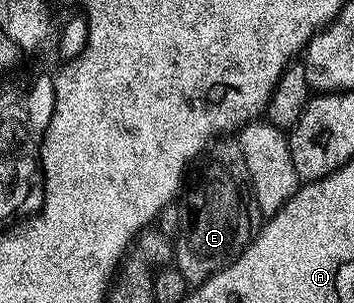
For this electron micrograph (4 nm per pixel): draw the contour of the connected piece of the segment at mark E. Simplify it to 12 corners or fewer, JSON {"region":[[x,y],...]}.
{"region":[[214,140],[176,199],[173,265],[207,282],[250,245],[250,173]]}

